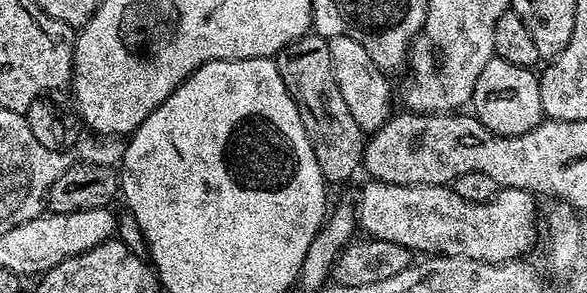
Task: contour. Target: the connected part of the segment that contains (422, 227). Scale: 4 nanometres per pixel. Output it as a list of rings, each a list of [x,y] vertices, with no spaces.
[[[377,180],[367,181],[367,186],[363,188],[362,195],[356,201],[356,222],[359,227],[362,226],[367,231],[365,232],[371,238],[379,238],[380,240],[388,240],[392,244],[404,244],[404,248],[408,248],[412,252],[418,250],[426,250],[427,255],[441,256],[447,254],[448,256],[464,256],[472,260],[484,260],[485,262],[512,262],[526,256],[526,253],[534,246],[534,241],[539,241],[540,238],[540,210],[538,214],[538,206],[535,195],[531,194],[529,190],[517,190],[512,186],[499,189],[497,195],[488,202],[469,202],[460,196],[456,196],[456,192],[449,186],[393,186],[387,182],[380,182]]]

